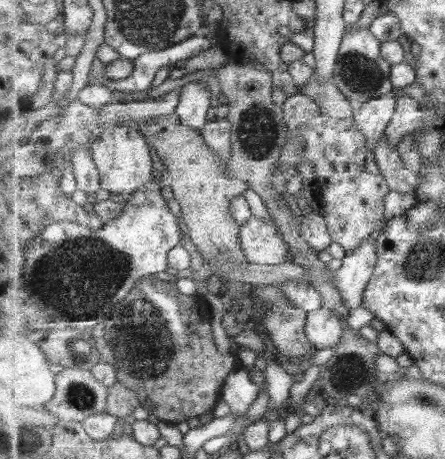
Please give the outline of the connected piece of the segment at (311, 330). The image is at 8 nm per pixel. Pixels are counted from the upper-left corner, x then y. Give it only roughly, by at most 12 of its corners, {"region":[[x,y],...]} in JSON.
{"region":[[308,312],[305,331],[316,349],[335,348],[345,332],[338,313]]}

